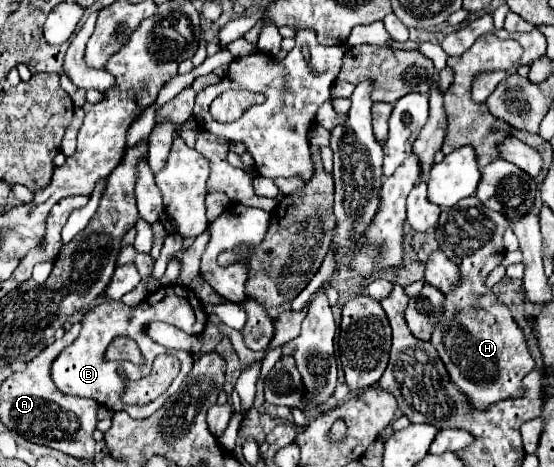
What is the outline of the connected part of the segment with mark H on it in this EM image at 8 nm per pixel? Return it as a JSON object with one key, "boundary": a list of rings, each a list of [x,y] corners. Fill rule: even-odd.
{"boundary":[[[474,195],[462,199],[458,207],[444,207],[436,225],[436,241],[460,267],[462,285],[446,295],[444,313],[430,341],[444,361],[450,381],[466,395],[476,411],[486,411],[490,405],[508,397],[522,397],[526,393],[522,379],[536,365],[524,331],[512,317],[510,307],[498,303],[498,297],[484,281],[504,259],[502,233],[506,227],[506,217],[484,207]]]}

